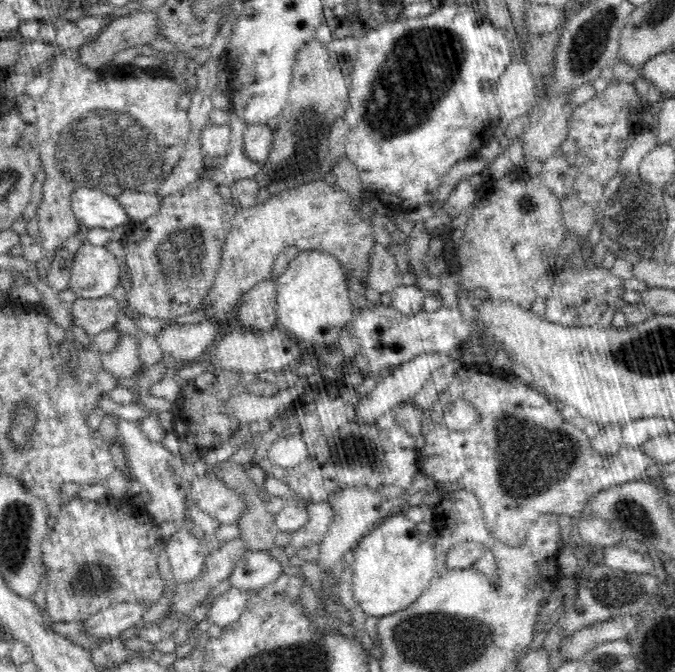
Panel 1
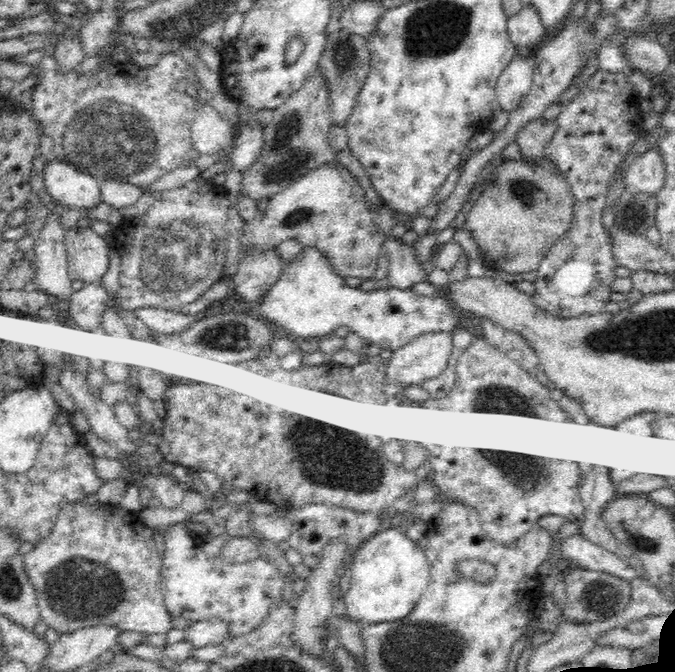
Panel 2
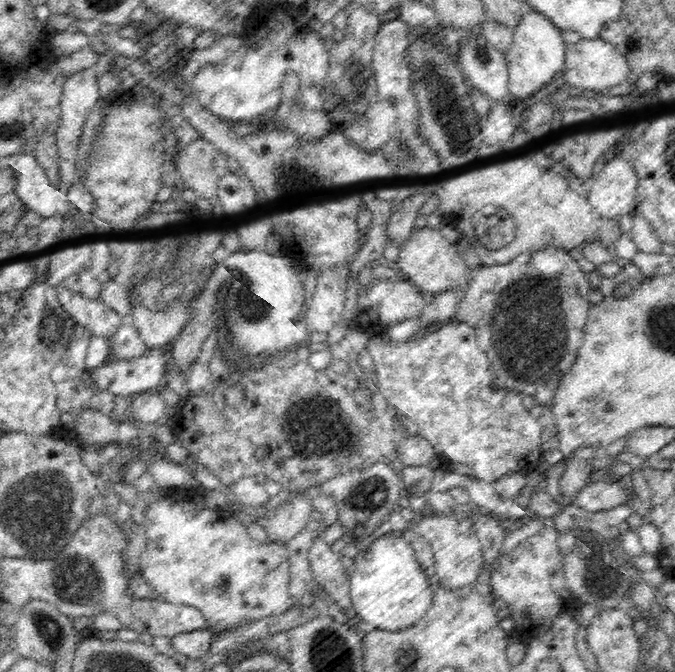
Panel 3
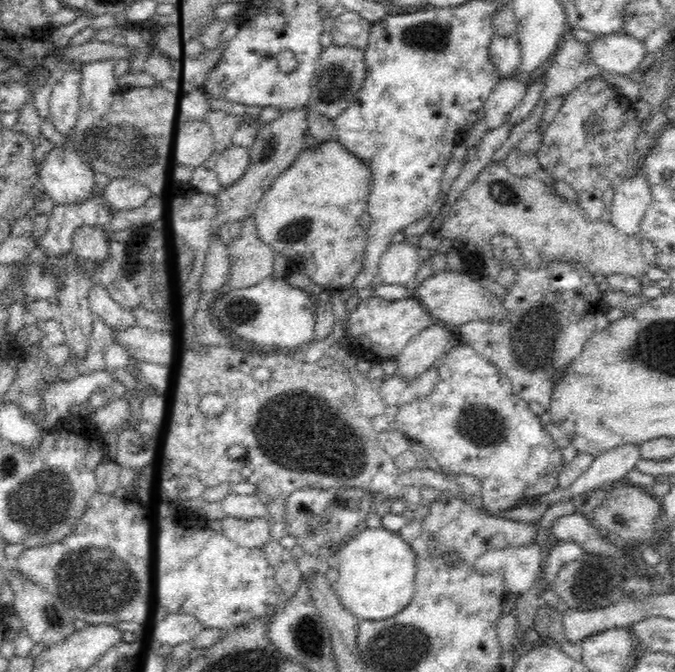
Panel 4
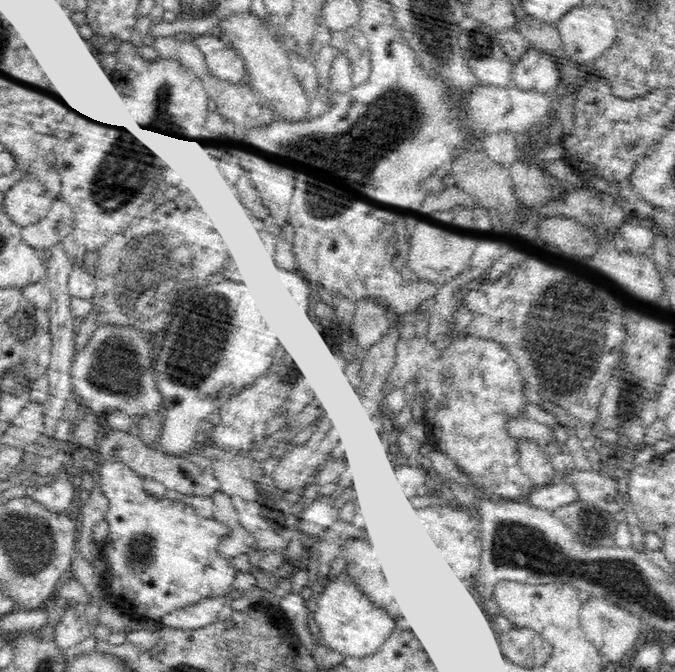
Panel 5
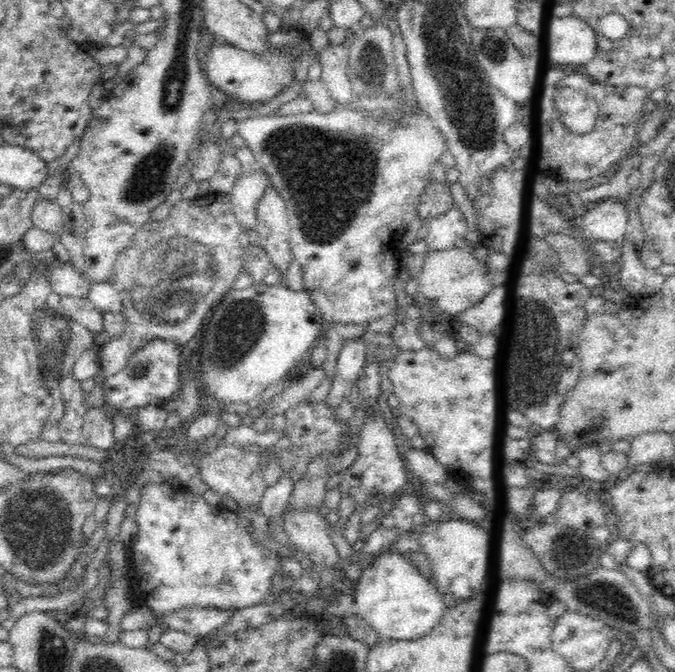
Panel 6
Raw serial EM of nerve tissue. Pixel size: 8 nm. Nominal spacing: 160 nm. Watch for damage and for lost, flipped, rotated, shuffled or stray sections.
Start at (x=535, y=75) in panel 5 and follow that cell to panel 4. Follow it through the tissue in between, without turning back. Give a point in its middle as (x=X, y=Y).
(x=541, y=23)

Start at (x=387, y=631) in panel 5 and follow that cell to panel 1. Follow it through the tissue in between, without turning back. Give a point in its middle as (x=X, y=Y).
(x=395, y=563)

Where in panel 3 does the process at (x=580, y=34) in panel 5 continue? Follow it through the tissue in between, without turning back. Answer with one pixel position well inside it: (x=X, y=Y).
(x=595, y=65)

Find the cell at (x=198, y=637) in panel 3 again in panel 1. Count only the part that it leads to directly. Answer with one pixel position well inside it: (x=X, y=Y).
(x=223, y=611)

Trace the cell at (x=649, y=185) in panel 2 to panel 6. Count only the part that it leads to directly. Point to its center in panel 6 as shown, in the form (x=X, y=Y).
(x=606, y=221)

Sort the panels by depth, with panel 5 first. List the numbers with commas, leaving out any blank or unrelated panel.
5, 6, 3, 4, 2, 1

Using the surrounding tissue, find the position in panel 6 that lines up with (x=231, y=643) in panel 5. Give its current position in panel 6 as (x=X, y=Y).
(x=259, y=640)

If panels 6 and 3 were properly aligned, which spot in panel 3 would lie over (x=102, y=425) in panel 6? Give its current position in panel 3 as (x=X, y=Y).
(x=100, y=419)

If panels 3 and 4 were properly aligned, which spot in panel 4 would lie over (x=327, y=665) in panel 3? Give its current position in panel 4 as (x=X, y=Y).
(x=307, y=660)

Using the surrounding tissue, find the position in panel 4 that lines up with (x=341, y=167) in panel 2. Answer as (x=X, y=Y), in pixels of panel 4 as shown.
(x=329, y=175)

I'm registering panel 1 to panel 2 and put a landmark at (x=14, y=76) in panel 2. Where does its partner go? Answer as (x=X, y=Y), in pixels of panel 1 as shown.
(x=12, y=89)

